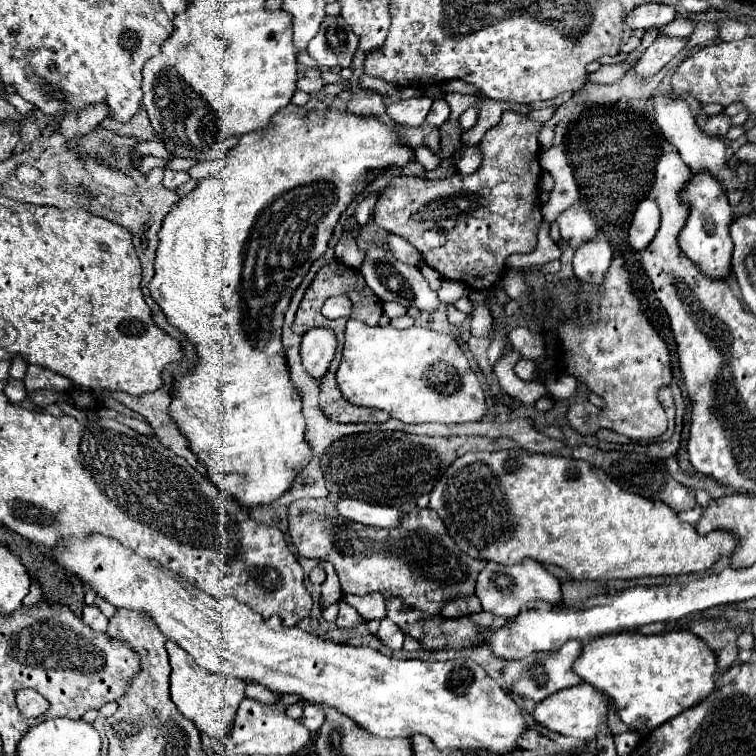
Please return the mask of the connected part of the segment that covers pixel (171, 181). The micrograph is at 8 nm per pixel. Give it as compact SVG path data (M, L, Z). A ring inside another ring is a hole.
M166 169L164 171L164 179L162 179L162 185L166 187L166 189L176 189L178 187L178 183L182 183L182 181L186 181L188 179L188 173L186 171L170 171L170 169Z

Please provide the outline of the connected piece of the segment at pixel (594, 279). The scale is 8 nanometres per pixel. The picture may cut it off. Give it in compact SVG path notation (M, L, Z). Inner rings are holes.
M600 237L578 247L578 251L574 253L574 273L584 283L590 283L594 287L602 285L610 261L612 247L604 237Z

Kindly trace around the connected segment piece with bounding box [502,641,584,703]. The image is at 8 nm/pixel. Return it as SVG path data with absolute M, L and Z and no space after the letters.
M568 641L564 647L560 647L558 651L550 651L550 653L532 653L526 659L520 661L510 661L504 667L504 681L510 685L510 689L520 695L522 699L534 699L536 703L550 697L552 693L564 689L564 687L572 687L582 683L582 679L572 671L574 661L580 657L584 643L582 641Z

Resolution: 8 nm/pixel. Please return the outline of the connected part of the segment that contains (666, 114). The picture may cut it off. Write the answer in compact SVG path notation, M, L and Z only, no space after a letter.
M658 95L654 97L654 119L658 123L658 127L662 129L664 137L678 149L678 153L682 155L684 163L690 167L690 169L708 169L726 189L732 189L738 185L738 173L736 169L730 169L726 165L726 147L720 139L716 137L710 137L706 133L702 133L696 125L696 119L688 107L688 103L684 99L674 99L674 97L668 97L668 95Z

